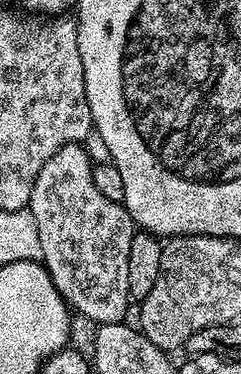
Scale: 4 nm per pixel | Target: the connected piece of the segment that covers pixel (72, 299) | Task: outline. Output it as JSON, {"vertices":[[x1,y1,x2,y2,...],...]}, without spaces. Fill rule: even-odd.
{"vertices":[[66,144,43,164,31,189,27,208,33,216,40,241,42,263,55,287,79,316,89,318,97,325,121,324,127,317,129,295,130,243,136,224,128,210,119,201,106,199,93,181,93,164,87,148,81,144]]}

